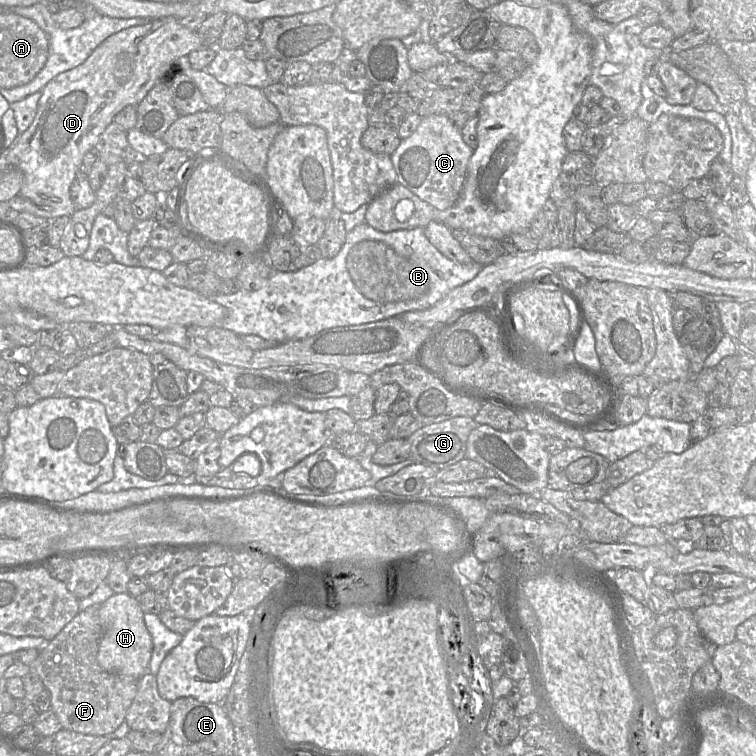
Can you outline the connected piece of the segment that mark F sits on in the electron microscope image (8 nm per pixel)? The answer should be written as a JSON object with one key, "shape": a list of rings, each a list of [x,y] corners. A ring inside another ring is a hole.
{"shape":[[[101,604],[80,611],[42,649],[33,669],[51,694],[51,710],[56,714],[62,729],[74,732],[108,736],[124,721],[137,693],[138,681],[105,671],[97,662],[102,626],[99,618]]]}

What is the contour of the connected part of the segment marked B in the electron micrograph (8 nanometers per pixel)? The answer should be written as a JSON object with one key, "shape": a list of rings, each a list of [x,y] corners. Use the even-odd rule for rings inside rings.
{"shape":[[[364,222],[347,232],[345,243],[343,244],[340,252],[334,258],[320,258],[313,264],[294,272],[273,271],[273,275],[269,278],[265,286],[258,290],[238,291],[233,294],[216,295],[213,298],[210,298],[228,309],[228,316],[221,323],[221,327],[233,331],[238,336],[252,334],[258,335],[265,340],[282,343],[290,340],[309,338],[325,329],[371,323],[394,317],[408,311],[425,310],[442,299],[454,288],[474,279],[483,266],[475,261],[468,264],[461,264],[450,260],[430,243],[426,237],[424,228],[425,227],[417,227],[392,232],[382,232]]]}

